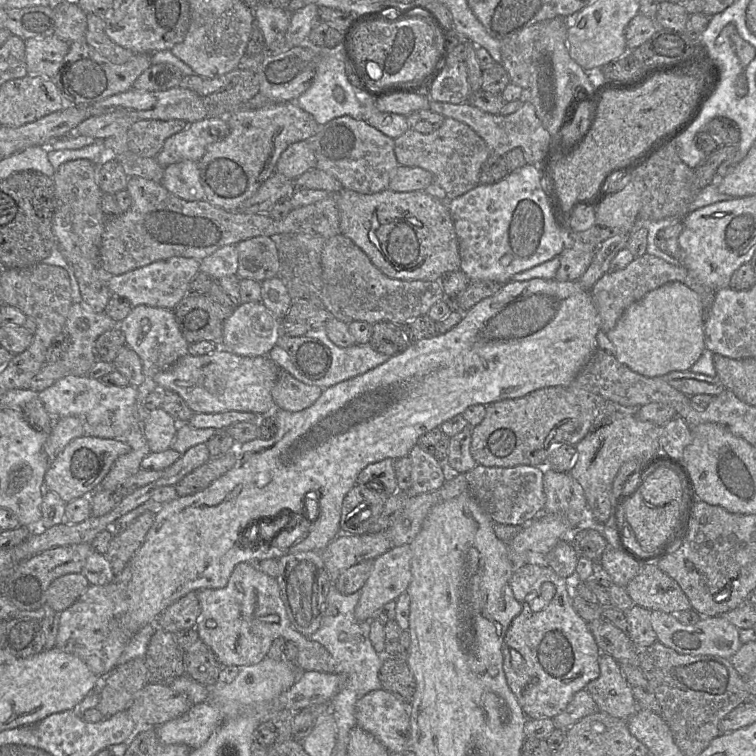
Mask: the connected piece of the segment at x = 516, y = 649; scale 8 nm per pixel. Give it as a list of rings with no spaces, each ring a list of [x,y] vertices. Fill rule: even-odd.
[[[530,562],[516,569],[510,580],[510,586],[514,597],[522,605],[522,611],[512,620],[504,638],[502,652],[506,680],[529,719],[553,719],[567,707],[574,694],[599,677],[601,651],[589,630],[588,623],[578,615],[573,607],[573,583],[571,581],[560,577],[543,562]],[[546,582],[555,586],[556,594],[544,610],[534,612],[528,601],[541,597],[541,588]]]

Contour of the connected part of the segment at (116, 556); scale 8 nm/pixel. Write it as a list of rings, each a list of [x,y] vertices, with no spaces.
[[[145,512],[113,537],[105,557],[111,566],[114,577],[122,572],[141,547],[154,519],[155,513]]]

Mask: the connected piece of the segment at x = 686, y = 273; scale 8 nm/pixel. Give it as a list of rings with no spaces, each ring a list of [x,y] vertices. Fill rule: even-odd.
[[[645,253],[641,257],[634,258],[624,269],[605,273],[591,289],[591,297],[599,315],[601,331],[607,333],[612,330],[624,311],[648,292],[674,281],[685,284],[699,295],[704,308],[704,320],[706,322],[716,291],[699,281],[683,264],[679,266],[673,265],[661,258]]]

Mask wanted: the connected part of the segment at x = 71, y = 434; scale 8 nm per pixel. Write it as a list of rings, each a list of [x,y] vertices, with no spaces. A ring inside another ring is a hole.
[[[78,417],[57,419],[44,445],[50,463],[72,440],[82,436],[84,436],[83,423]]]

